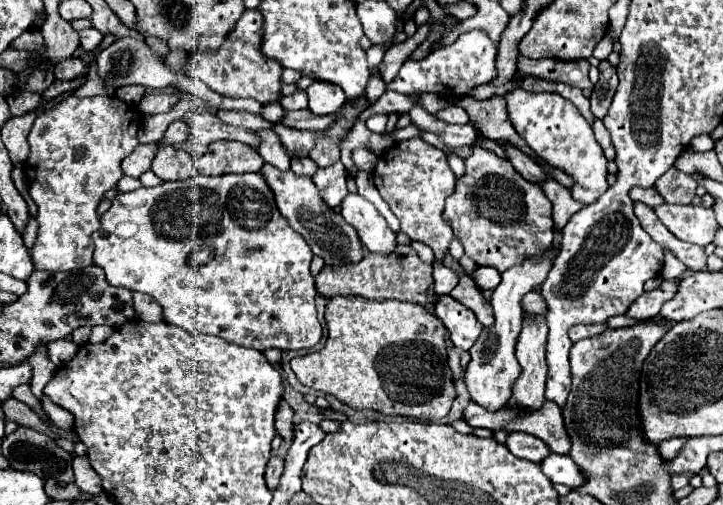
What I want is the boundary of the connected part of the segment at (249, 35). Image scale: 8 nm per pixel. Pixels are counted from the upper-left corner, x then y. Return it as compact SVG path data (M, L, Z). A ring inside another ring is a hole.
M256 9L244 11L218 51L202 53L196 49L188 55L188 73L208 85L212 91L226 97L252 97L260 103L280 101L280 75L284 69L274 65L274 61L266 61L262 53L258 53L258 29L262 29L262 15Z

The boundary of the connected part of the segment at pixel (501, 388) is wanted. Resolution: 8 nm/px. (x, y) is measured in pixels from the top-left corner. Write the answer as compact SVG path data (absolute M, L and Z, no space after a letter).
M550 245L542 253L528 257L520 265L510 267L508 271L502 273L502 281L492 293L492 307L494 307L496 321L492 327L486 327L482 331L482 335L478 337L478 341L472 345L470 363L468 363L466 373L464 373L464 383L466 383L466 389L470 393L470 399L474 403L482 405L486 411L494 413L494 411L502 409L506 405L506 401L510 399L510 385L518 377L515 345L522 329L522 319L524 319L524 311L520 307L520 301L526 293L536 291L546 281L546 275L552 269L554 259L558 257L558 251L560 251L558 245Z

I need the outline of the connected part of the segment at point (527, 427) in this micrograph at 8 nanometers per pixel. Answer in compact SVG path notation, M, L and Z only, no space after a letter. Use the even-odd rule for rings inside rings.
M546 401L542 409L538 409L538 413L520 413L520 417L522 421L518 421L518 425L510 425L510 429L542 439L552 453L568 455L570 437L564 429L564 419L558 405Z

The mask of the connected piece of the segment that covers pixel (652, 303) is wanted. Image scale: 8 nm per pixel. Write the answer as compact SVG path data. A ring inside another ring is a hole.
M664 279L658 289L640 295L630 305L630 309L628 309L626 315L628 317L634 317L634 319L650 319L650 317L656 317L658 315L658 309L662 307L662 303L666 303L670 297L676 295L678 285L680 285L678 279Z

